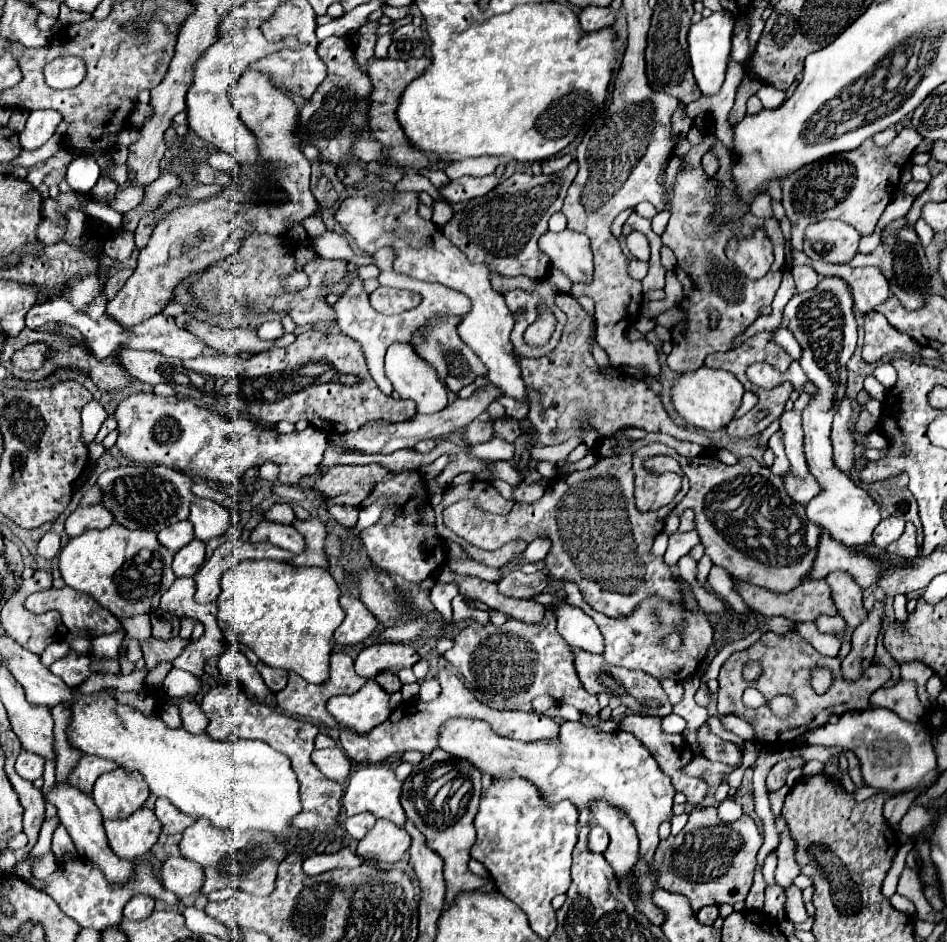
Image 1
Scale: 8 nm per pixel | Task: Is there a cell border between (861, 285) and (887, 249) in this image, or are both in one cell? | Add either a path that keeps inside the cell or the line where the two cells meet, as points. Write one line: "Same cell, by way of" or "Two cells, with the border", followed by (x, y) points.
Two cells, with the border (845, 264), (851, 266), (852, 268), (875, 266), (877, 269), (882, 270), (884, 276), (888, 279), (891, 295)

